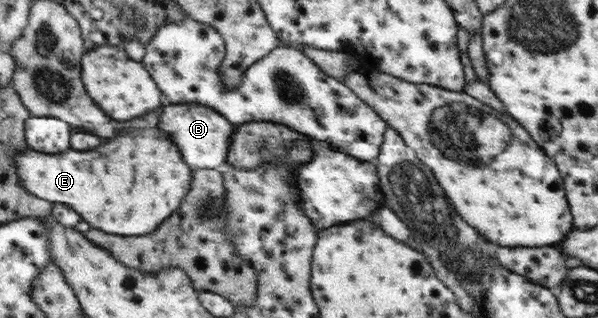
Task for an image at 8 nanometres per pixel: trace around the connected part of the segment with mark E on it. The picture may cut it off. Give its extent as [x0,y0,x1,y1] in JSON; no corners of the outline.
[16,128,195,237]

